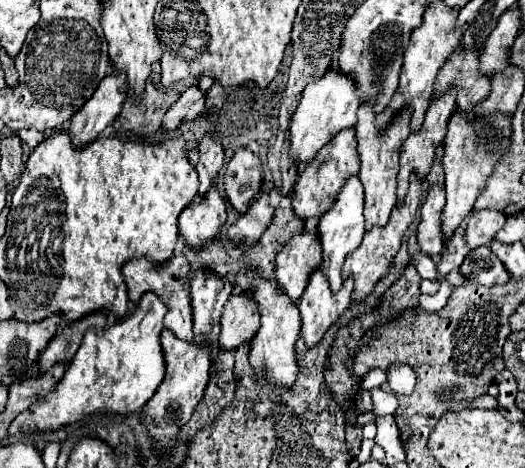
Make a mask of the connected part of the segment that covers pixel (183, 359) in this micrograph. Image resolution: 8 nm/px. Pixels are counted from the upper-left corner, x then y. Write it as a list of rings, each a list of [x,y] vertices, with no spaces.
[[[164,329],[160,335],[160,343],[164,347],[164,359],[166,359],[166,377],[162,385],[156,389],[154,397],[144,405],[144,421],[148,425],[148,433],[156,443],[158,451],[168,449],[172,439],[176,437],[178,429],[188,423],[192,417],[194,407],[204,395],[208,377],[210,377],[210,345],[200,343],[196,345],[194,341],[184,341],[176,337],[170,329]]]

